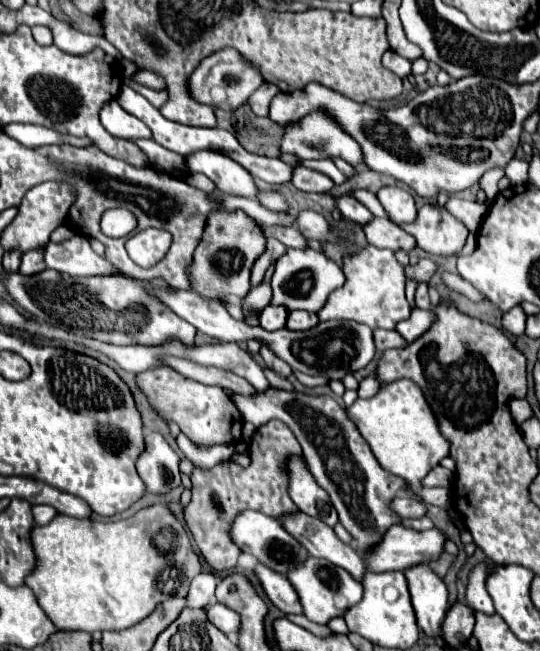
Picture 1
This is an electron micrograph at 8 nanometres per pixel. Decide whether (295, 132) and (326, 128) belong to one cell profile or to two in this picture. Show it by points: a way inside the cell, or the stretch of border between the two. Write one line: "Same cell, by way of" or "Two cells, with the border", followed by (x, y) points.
Same cell, by way of (310, 130)

